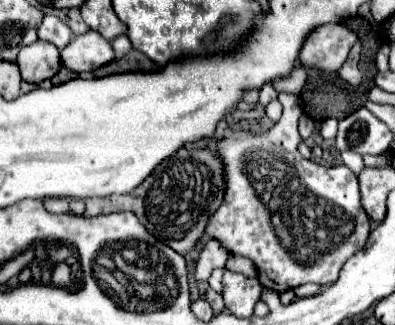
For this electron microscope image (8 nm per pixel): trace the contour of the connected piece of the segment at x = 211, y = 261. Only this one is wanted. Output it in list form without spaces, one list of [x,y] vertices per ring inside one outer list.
[[[206,240],[200,250],[200,256],[196,260],[196,270],[194,270],[196,282],[206,282],[214,268],[224,268],[226,256],[228,256],[228,252],[220,246],[220,242]]]

